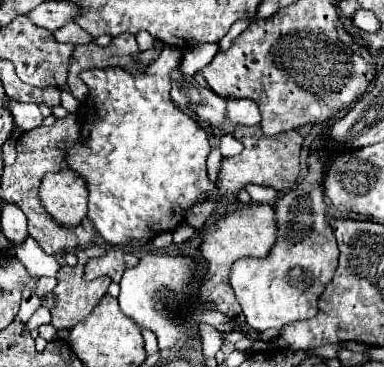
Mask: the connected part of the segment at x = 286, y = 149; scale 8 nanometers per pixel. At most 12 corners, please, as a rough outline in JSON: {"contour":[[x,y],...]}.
{"contour":[[237,125],[244,145],[216,183],[230,203],[250,183],[296,185],[304,137]]}

